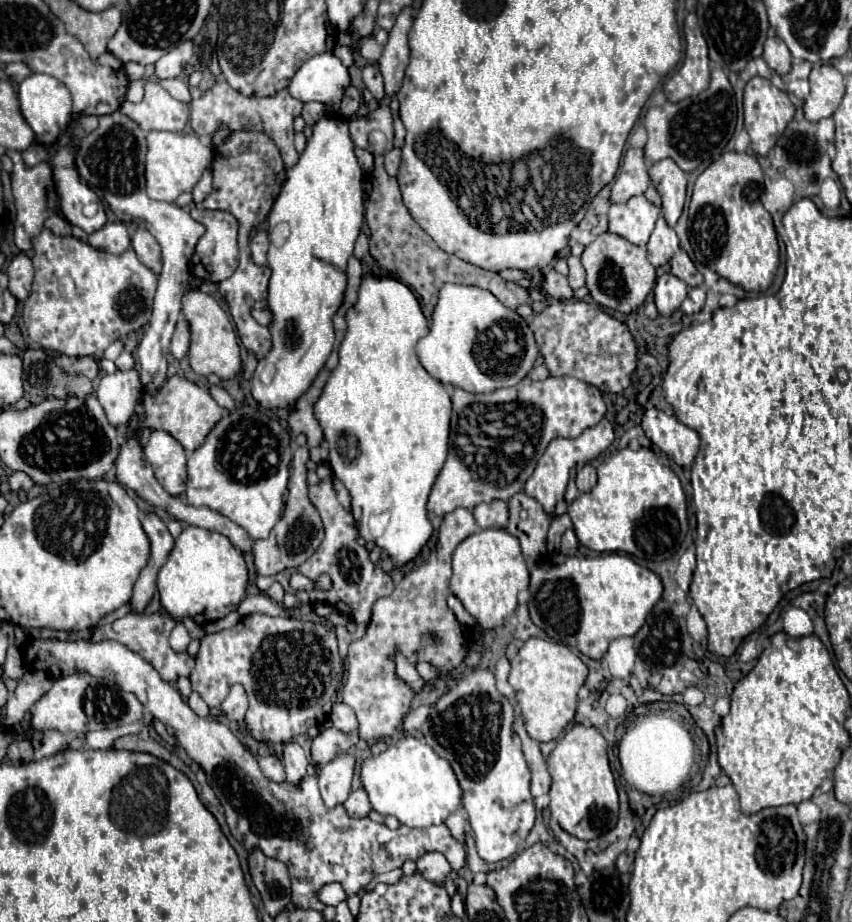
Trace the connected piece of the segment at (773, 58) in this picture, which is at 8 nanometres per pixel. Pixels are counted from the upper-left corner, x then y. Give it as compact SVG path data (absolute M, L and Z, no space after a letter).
M778 36L768 38L768 40L764 42L764 54L762 54L762 58L764 58L766 64L768 64L774 72L778 72L780 76L788 74L792 56L790 56L788 46L784 46L784 42L782 42Z

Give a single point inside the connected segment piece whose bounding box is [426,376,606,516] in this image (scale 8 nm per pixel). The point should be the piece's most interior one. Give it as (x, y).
(496, 439)

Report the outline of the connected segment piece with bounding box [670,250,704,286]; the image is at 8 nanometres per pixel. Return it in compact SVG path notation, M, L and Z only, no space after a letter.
M680 250L680 252L672 258L670 266L672 266L670 272L672 272L674 276L678 276L680 280L684 280L688 286L702 286L702 284L704 284L702 274L696 270L694 262L688 258L688 254L686 254L684 250Z

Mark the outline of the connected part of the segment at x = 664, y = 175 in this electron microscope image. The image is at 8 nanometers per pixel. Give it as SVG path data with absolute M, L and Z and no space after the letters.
M672 158L654 162L650 168L654 188L662 196L662 212L668 226L674 226L682 214L686 200L686 172L682 172Z

